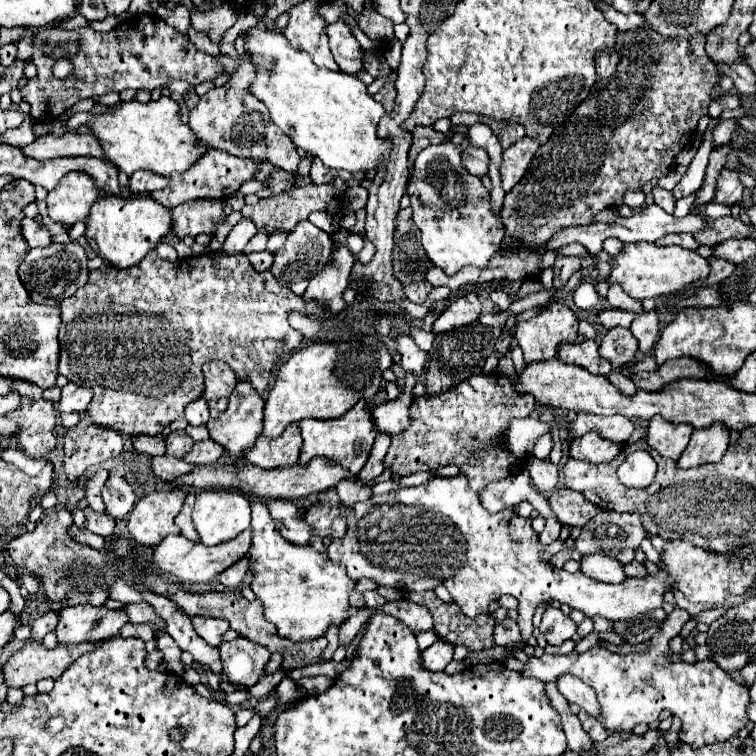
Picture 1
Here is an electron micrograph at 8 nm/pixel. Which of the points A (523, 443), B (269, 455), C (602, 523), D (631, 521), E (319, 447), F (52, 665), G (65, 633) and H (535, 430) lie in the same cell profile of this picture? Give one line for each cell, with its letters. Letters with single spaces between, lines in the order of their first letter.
A H
B
C D
E
F
G

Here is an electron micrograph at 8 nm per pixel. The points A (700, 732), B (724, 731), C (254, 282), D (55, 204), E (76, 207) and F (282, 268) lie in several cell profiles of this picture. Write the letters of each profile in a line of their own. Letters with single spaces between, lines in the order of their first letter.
A B
C
D E
F

